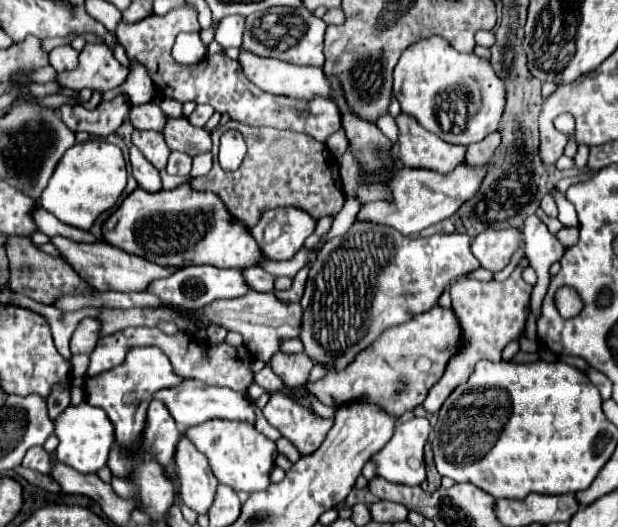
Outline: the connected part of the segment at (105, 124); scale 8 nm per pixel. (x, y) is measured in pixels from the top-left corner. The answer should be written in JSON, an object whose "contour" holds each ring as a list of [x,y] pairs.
{"contour":[[[118,93],[112,101],[102,101],[94,111],[88,111],[82,105],[60,107],[60,117],[66,127],[74,133],[86,131],[90,135],[110,135],[114,133],[130,111],[130,103],[124,93]]]}

